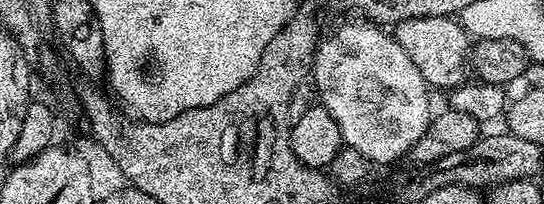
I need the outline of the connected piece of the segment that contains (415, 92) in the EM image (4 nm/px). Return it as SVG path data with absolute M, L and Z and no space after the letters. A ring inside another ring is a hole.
M357 21L361 23L345 23L338 31L333 31L329 36L322 38L317 45L317 51L313 55L313 65L311 68L311 83L315 88L316 94L319 96L320 106L329 110L329 116L335 121L335 125L341 134L341 142L344 146L355 149L355 153L359 153L363 157L369 159L370 164L377 163L393 163L400 155L408 156L412 152L413 147L419 141L419 137L423 137L423 133L429 127L431 118L431 110L429 111L429 94L431 88L421 76L420 69L415 65L415 61L411 61L411 57L407 57L407 53L397 43L396 38L392 34L389 35L388 30L382 29L378 24L368 21Z

